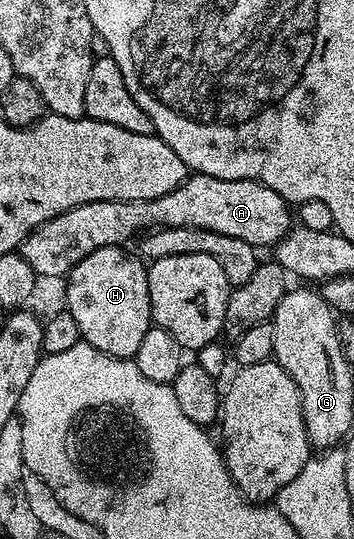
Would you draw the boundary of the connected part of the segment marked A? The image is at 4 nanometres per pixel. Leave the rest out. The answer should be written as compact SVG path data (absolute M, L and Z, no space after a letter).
M197 173L191 174L172 193L148 201L92 201L68 209L52 221L40 225L22 242L20 254L43 280L57 275L69 276L70 271L88 253L101 247L129 244L129 239L141 236L155 227L191 227L224 233L224 237L240 237L256 249L273 248L292 226L292 207L268 185L255 179L221 179Z

